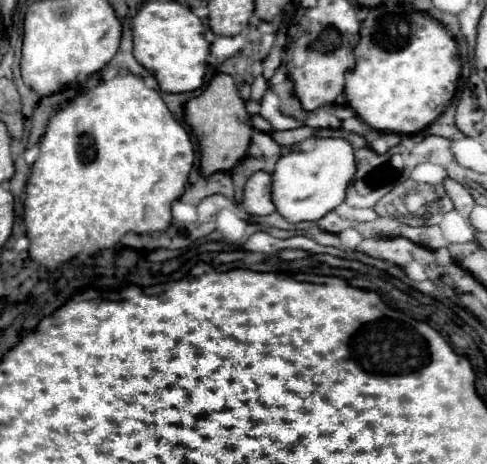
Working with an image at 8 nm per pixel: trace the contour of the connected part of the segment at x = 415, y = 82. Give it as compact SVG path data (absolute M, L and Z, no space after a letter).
M407 5L399 7L375 7L369 11L361 25L361 41L355 47L355 71L345 77L345 99L347 105L373 129L381 133L415 135L427 129L449 105L455 95L461 63L457 57L455 39L445 27L425 13L413 11Z

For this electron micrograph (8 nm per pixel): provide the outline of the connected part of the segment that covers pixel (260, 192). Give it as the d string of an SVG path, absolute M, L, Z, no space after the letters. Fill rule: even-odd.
M257 171L249 177L243 189L243 209L249 215L271 215L275 205L271 203L271 175Z

